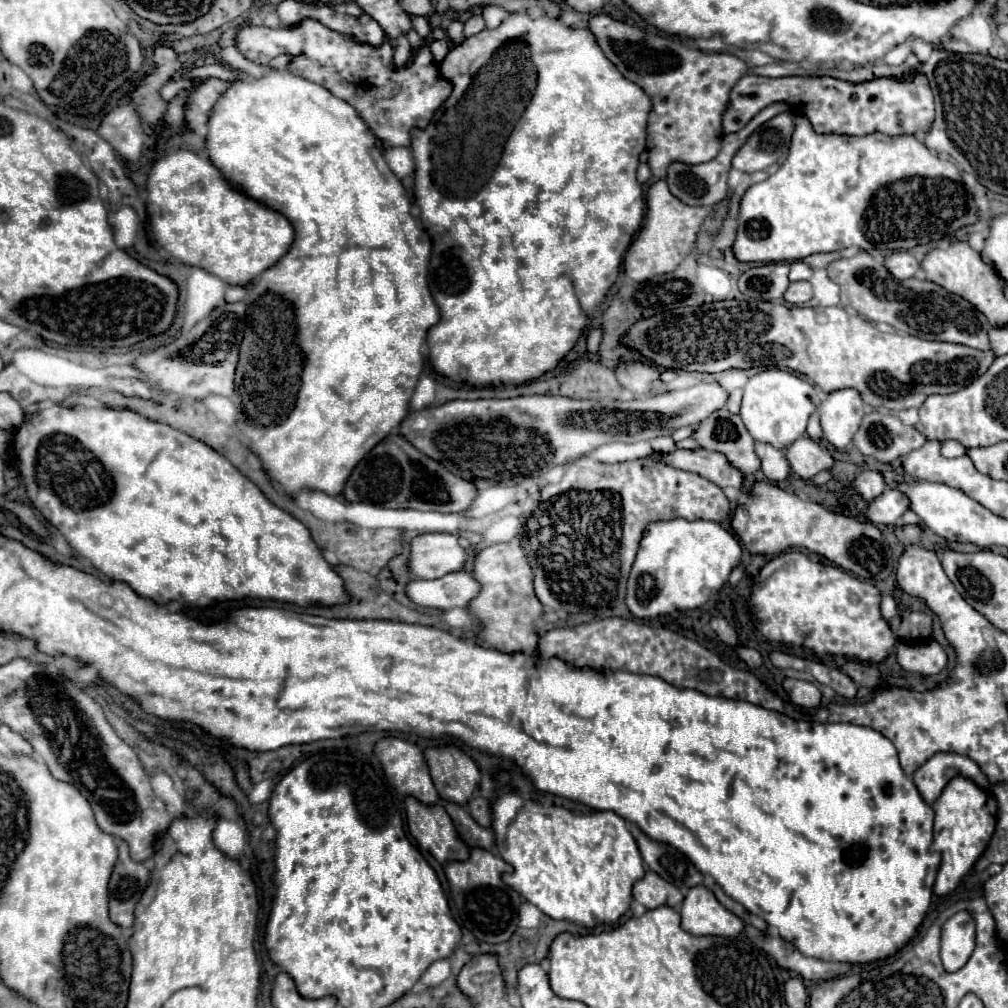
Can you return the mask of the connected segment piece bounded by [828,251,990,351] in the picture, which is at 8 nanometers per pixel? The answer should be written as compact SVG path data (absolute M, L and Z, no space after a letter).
M866 251L850 259L838 259L830 263L828 275L840 287L842 307L850 307L860 315L868 317L870 321L888 323L896 331L904 331L908 335L916 335L922 339L960 343L980 351L990 349L988 341L990 323L972 303L954 293L948 293L944 287L930 281L920 281L920 279L896 281L882 267L882 263L878 263Z

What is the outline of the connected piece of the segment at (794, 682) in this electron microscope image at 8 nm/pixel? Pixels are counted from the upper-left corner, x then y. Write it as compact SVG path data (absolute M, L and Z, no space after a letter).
M784 679L784 691L788 693L794 705L814 709L820 705L820 691L814 683L800 681L800 679Z

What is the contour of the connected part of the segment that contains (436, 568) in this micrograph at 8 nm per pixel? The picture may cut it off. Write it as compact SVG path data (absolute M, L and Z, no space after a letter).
M420 533L410 543L406 569L418 579L436 579L462 569L466 561L458 537L450 533Z

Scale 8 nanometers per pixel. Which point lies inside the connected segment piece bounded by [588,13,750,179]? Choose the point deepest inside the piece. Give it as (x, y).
(689, 89)

